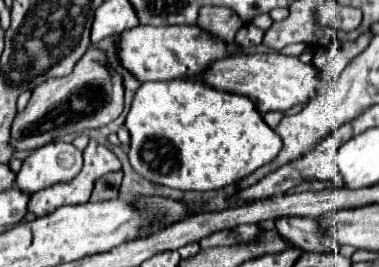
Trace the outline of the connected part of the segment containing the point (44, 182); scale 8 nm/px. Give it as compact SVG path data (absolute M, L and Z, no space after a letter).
M52 142L34 150L16 176L16 186L34 194L60 182L70 182L82 170L82 152L72 144Z

